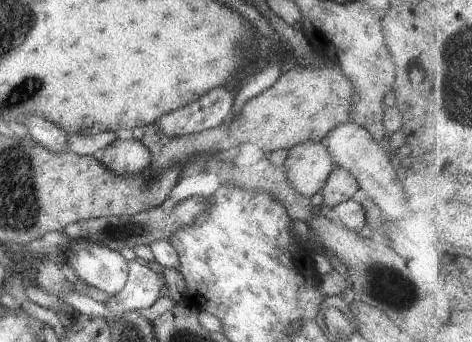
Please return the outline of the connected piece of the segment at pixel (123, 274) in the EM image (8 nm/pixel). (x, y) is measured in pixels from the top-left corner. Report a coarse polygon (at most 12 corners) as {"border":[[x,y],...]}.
{"border":[[86,239],[63,254],[65,268],[85,285],[115,295],[129,261]]}

